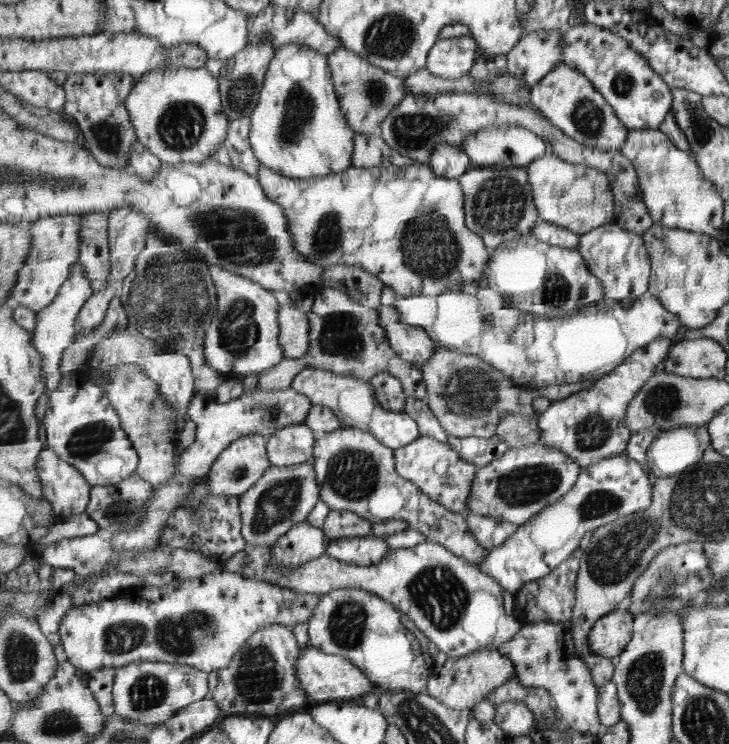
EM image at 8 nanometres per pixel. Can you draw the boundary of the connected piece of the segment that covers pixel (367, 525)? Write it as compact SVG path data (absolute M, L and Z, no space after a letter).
M332 510L323 530L330 541L345 537L367 537L372 534L372 524L357 513Z

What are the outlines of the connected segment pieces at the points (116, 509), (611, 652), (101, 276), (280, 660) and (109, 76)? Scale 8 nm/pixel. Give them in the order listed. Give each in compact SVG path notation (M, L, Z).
M139 474L126 478L116 485L92 486L91 500L86 512L98 522L103 534L111 535L140 524L141 518L145 518L147 514L147 504L153 492L155 492L155 487L152 483L141 478Z
M626 607L606 614L596 622L590 632L590 647L595 654L616 661L632 641L640 624Z
M87 213L81 219L80 263L91 279L93 292L109 286L111 248L109 236L110 213Z
M273 623L257 631L240 648L227 668L209 673L209 698L215 699L226 715L287 714L283 710L299 708L309 699L297 674L297 661L303 649L292 627Z
M69 73L63 84L66 90L64 111L70 114L84 136L84 145L97 161L115 169L132 168L129 153L138 140L127 106L129 93L136 88L137 78L129 73Z

